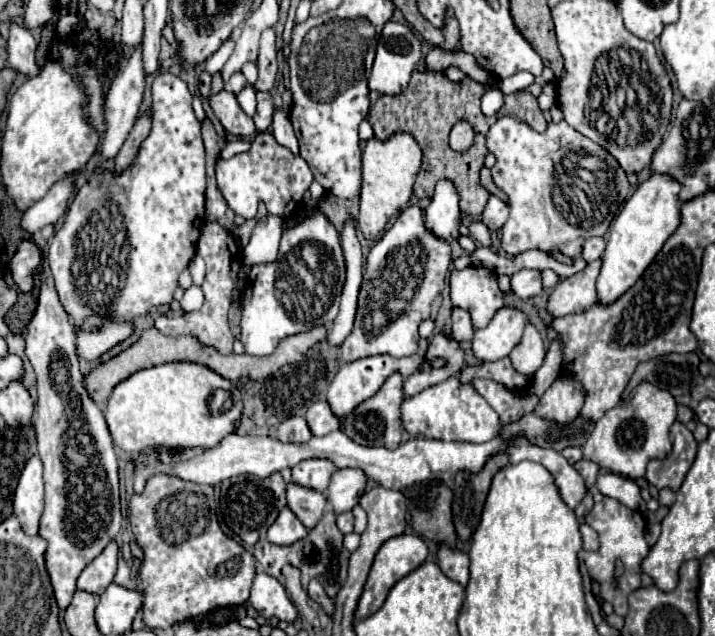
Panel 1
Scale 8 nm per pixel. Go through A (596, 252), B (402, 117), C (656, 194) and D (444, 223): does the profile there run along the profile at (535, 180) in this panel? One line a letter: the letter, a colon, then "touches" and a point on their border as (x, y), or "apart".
A: touches (586, 238)
B: touches (485, 140)
C: touches (627, 198)
D: apart

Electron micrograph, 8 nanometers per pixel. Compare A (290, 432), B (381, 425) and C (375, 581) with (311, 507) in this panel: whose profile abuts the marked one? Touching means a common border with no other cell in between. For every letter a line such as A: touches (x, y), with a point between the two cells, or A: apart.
A: apart
B: apart
C: apart

